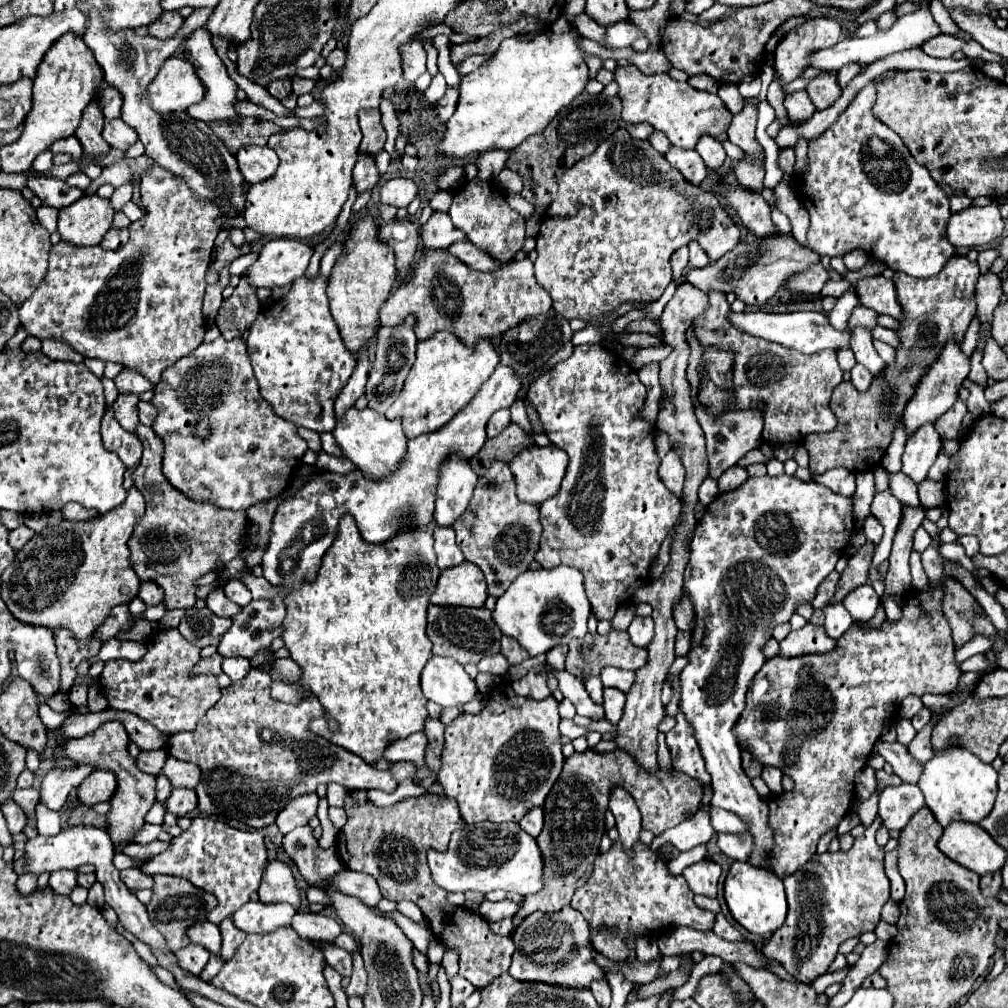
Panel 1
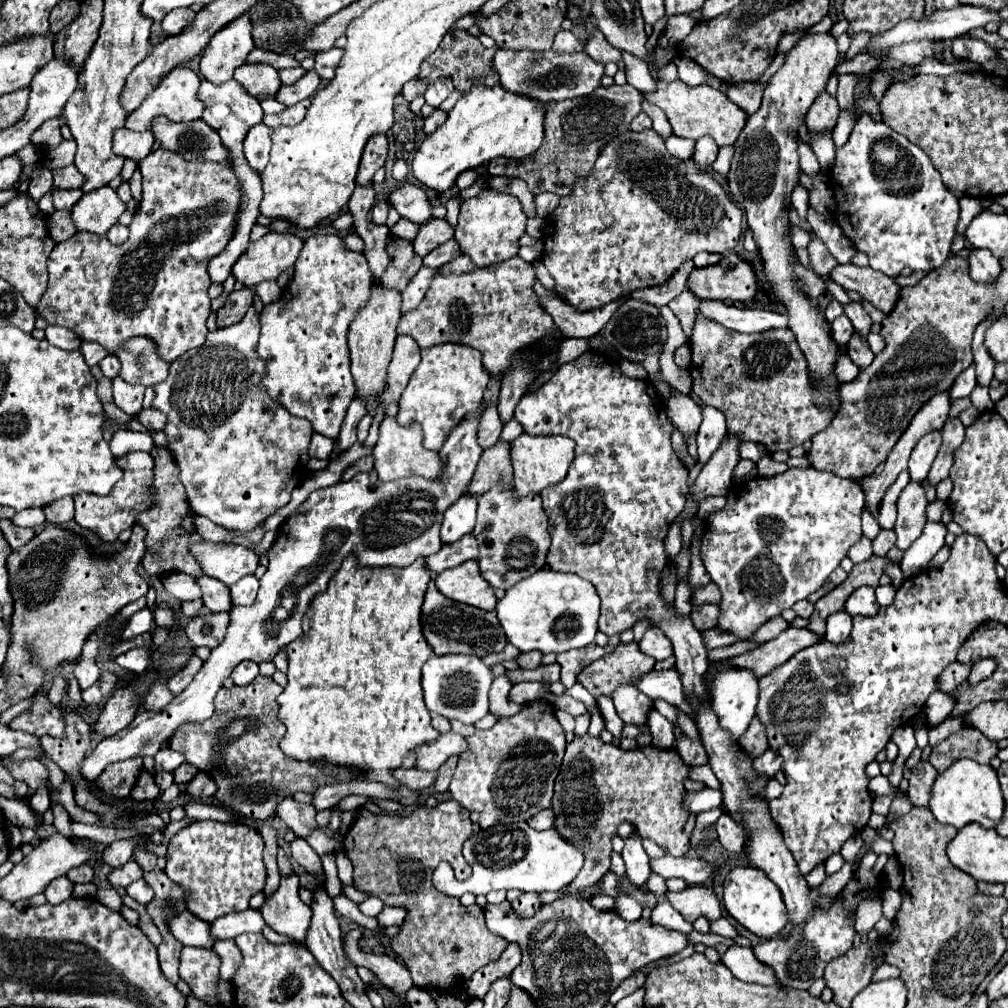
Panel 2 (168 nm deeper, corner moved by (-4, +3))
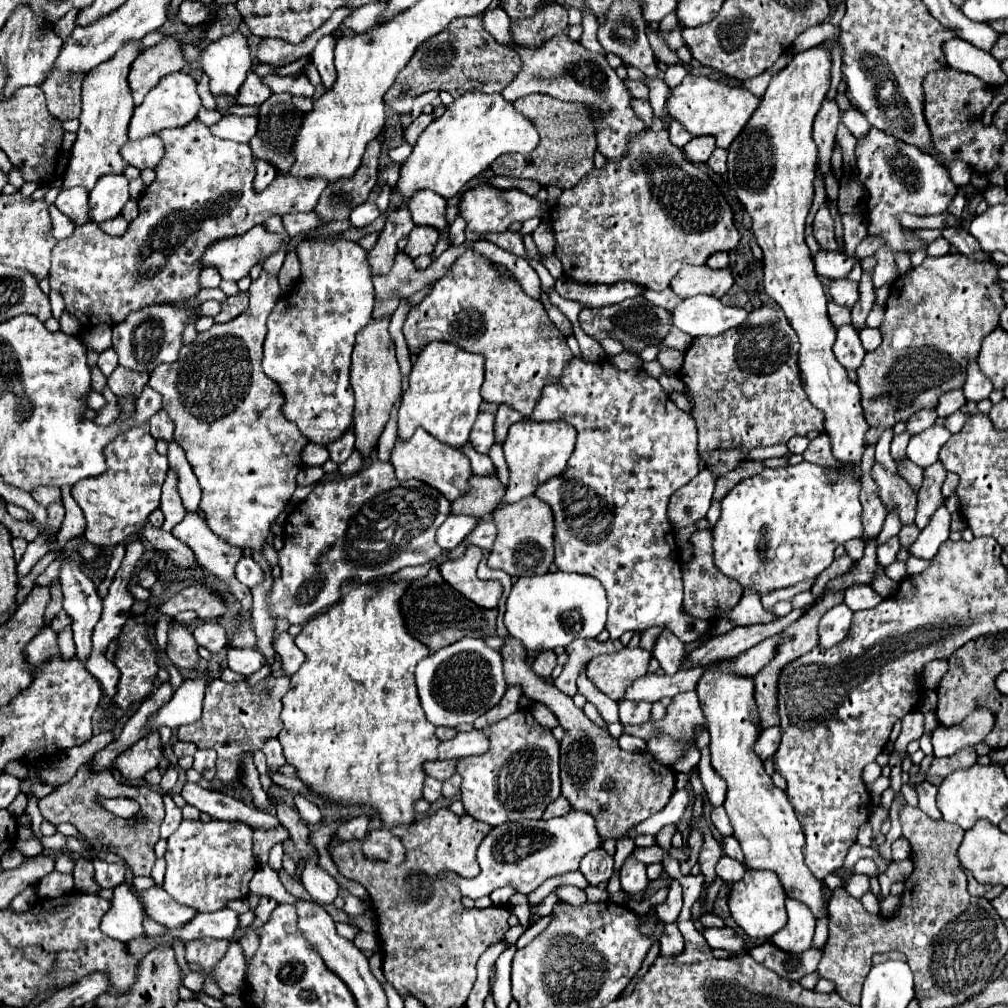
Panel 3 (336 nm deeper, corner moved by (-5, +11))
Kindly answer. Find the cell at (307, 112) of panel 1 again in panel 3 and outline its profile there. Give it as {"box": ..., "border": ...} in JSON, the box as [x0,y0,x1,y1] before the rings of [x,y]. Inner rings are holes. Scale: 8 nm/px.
{"box":[237,71,271,111],"border":[[[249,71],[249,77],[245,79],[245,85],[241,85],[241,93],[237,95],[239,105],[255,105],[249,107],[249,111],[259,111],[259,103],[263,103],[271,95],[271,89],[263,83],[263,77],[255,75],[255,71]]]}

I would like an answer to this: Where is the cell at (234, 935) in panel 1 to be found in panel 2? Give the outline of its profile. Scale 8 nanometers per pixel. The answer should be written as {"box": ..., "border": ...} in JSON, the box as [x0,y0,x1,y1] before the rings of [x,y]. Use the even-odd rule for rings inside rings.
{"box":[214,941,242,983],"border":[[[216,941],[214,951],[220,955],[222,965],[220,965],[220,979],[226,983],[232,983],[236,969],[242,965],[242,953],[236,947],[234,941]]]}

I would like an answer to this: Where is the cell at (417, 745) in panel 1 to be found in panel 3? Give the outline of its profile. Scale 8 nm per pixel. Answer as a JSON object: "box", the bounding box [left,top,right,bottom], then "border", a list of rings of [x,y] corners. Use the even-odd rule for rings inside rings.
{"box":[439,729,489,759],"border":[[[473,729],[469,733],[457,733],[453,739],[443,741],[439,745],[439,759],[459,759],[459,757],[469,757],[469,755],[479,755],[485,753],[489,747],[487,737]]]}

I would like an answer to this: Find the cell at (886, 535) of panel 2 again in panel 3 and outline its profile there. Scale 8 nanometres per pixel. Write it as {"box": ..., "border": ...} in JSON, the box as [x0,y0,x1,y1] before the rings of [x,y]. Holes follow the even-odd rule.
{"box":[877,537,899,567],"border":[[[891,537],[889,541],[877,545],[877,561],[879,561],[881,565],[885,565],[885,567],[891,565],[891,563],[895,561],[897,551],[899,551],[899,539],[897,539],[897,537]]]}

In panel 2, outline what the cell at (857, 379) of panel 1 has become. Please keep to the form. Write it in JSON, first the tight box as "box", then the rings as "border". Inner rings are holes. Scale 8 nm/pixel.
{"box":[846,333,874,369],"border":[[[858,333],[852,335],[852,339],[850,339],[850,343],[848,343],[846,355],[848,355],[860,369],[864,369],[866,365],[870,365],[872,359],[874,359],[874,353],[870,351],[868,343],[866,343]]]}

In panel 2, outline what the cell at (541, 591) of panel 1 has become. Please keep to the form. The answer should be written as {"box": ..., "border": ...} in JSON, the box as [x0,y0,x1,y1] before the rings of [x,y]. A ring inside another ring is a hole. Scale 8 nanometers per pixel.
{"box":[496,569,600,653],"border":[[[540,569],[532,577],[510,587],[504,599],[498,601],[496,613],[508,643],[512,643],[518,651],[528,653],[536,649],[542,653],[564,653],[594,643],[598,633],[600,597],[592,583],[582,577]]]}

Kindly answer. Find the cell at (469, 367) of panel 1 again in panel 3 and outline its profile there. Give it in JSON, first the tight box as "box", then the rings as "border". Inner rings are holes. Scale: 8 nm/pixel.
{"box":[399,341,483,447],"border":[[[431,341],[425,345],[409,375],[409,389],[403,393],[399,409],[399,435],[407,439],[417,427],[423,427],[441,443],[455,447],[467,443],[483,401],[479,393],[483,385],[483,365],[483,355],[469,353],[459,345],[445,341]]]}

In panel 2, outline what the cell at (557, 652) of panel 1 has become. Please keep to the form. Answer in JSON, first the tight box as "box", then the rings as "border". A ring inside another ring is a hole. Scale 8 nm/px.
{"box":[558,637,618,689],"border":[[[610,637],[608,645],[606,647],[596,647],[596,645],[588,645],[584,649],[572,649],[572,651],[566,651],[566,653],[560,653],[558,655],[558,663],[562,667],[562,683],[566,689],[570,689],[574,683],[576,683],[576,677],[578,673],[584,669],[584,665],[590,665],[594,663],[596,659],[608,655],[614,651],[614,647],[618,645],[618,637]]]}

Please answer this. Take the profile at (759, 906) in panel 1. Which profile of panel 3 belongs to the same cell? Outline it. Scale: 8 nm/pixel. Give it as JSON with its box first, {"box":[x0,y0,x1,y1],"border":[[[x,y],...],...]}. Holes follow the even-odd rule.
{"box":[729,869,787,939],"border":[[[747,869],[745,877],[731,885],[729,891],[729,911],[735,923],[753,939],[769,939],[773,933],[777,933],[787,923],[785,913],[785,891],[783,885],[773,871],[759,871],[759,869]]]}

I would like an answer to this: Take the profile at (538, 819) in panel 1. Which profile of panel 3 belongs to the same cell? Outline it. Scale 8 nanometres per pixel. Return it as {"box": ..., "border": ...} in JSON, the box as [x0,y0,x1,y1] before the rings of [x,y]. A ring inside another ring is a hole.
{"box":[543,797,571,819],"border":[[[557,797],[557,801],[551,801],[543,813],[543,819],[551,819],[551,817],[559,817],[571,811],[569,801],[565,801],[565,797]]]}

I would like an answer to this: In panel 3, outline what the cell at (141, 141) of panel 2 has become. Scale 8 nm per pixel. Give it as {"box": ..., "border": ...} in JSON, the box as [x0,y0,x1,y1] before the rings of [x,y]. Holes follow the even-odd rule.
{"box":[121,135,163,169],"border":[[[157,135],[143,137],[141,141],[127,141],[121,147],[121,157],[137,169],[145,169],[145,167],[153,169],[163,157],[163,143]]]}

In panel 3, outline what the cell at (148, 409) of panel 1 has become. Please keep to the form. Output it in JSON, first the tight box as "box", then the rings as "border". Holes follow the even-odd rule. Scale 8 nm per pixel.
{"box":[149,409,173,441],"border":[[[161,409],[157,411],[151,419],[149,419],[149,425],[151,425],[151,435],[155,439],[165,439],[165,441],[171,441],[173,439],[173,421],[169,419],[169,415]]]}

